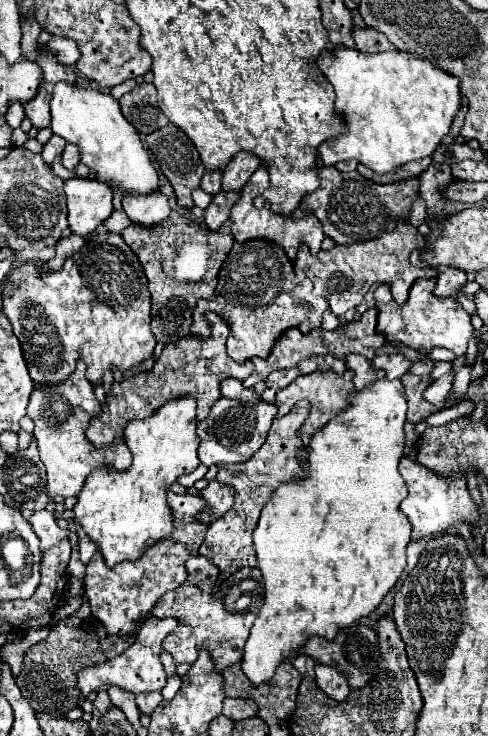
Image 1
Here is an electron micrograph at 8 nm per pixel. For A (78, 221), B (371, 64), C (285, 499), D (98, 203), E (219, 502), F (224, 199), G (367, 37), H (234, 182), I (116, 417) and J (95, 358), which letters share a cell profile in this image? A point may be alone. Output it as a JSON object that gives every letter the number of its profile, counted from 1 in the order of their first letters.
{"A":1,"B":2,"C":3,"D":1,"E":4,"F":5,"G":6,"H":7,"I":8,"J":9}

